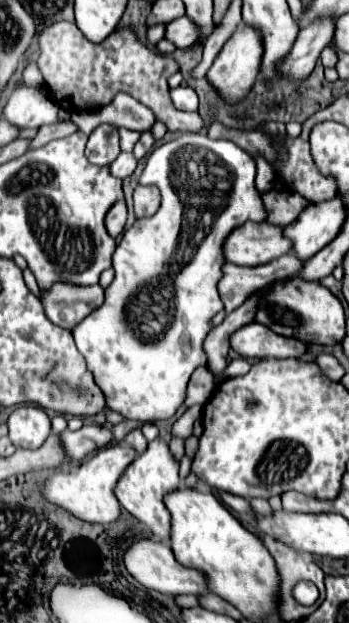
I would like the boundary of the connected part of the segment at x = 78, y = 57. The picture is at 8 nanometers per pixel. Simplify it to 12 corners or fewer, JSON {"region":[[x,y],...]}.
{"region":[[47,27],[37,61],[63,109],[129,93],[169,131],[201,131],[167,79],[177,63],[125,27],[91,43]]}

